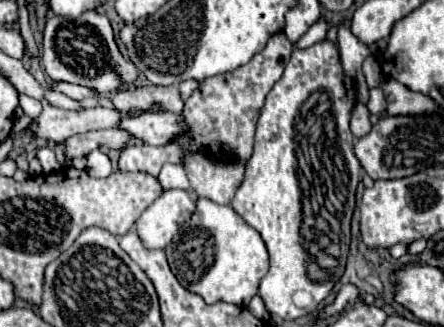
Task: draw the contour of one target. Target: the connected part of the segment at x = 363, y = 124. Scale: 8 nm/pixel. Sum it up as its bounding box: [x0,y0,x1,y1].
[351,102,371,138]

